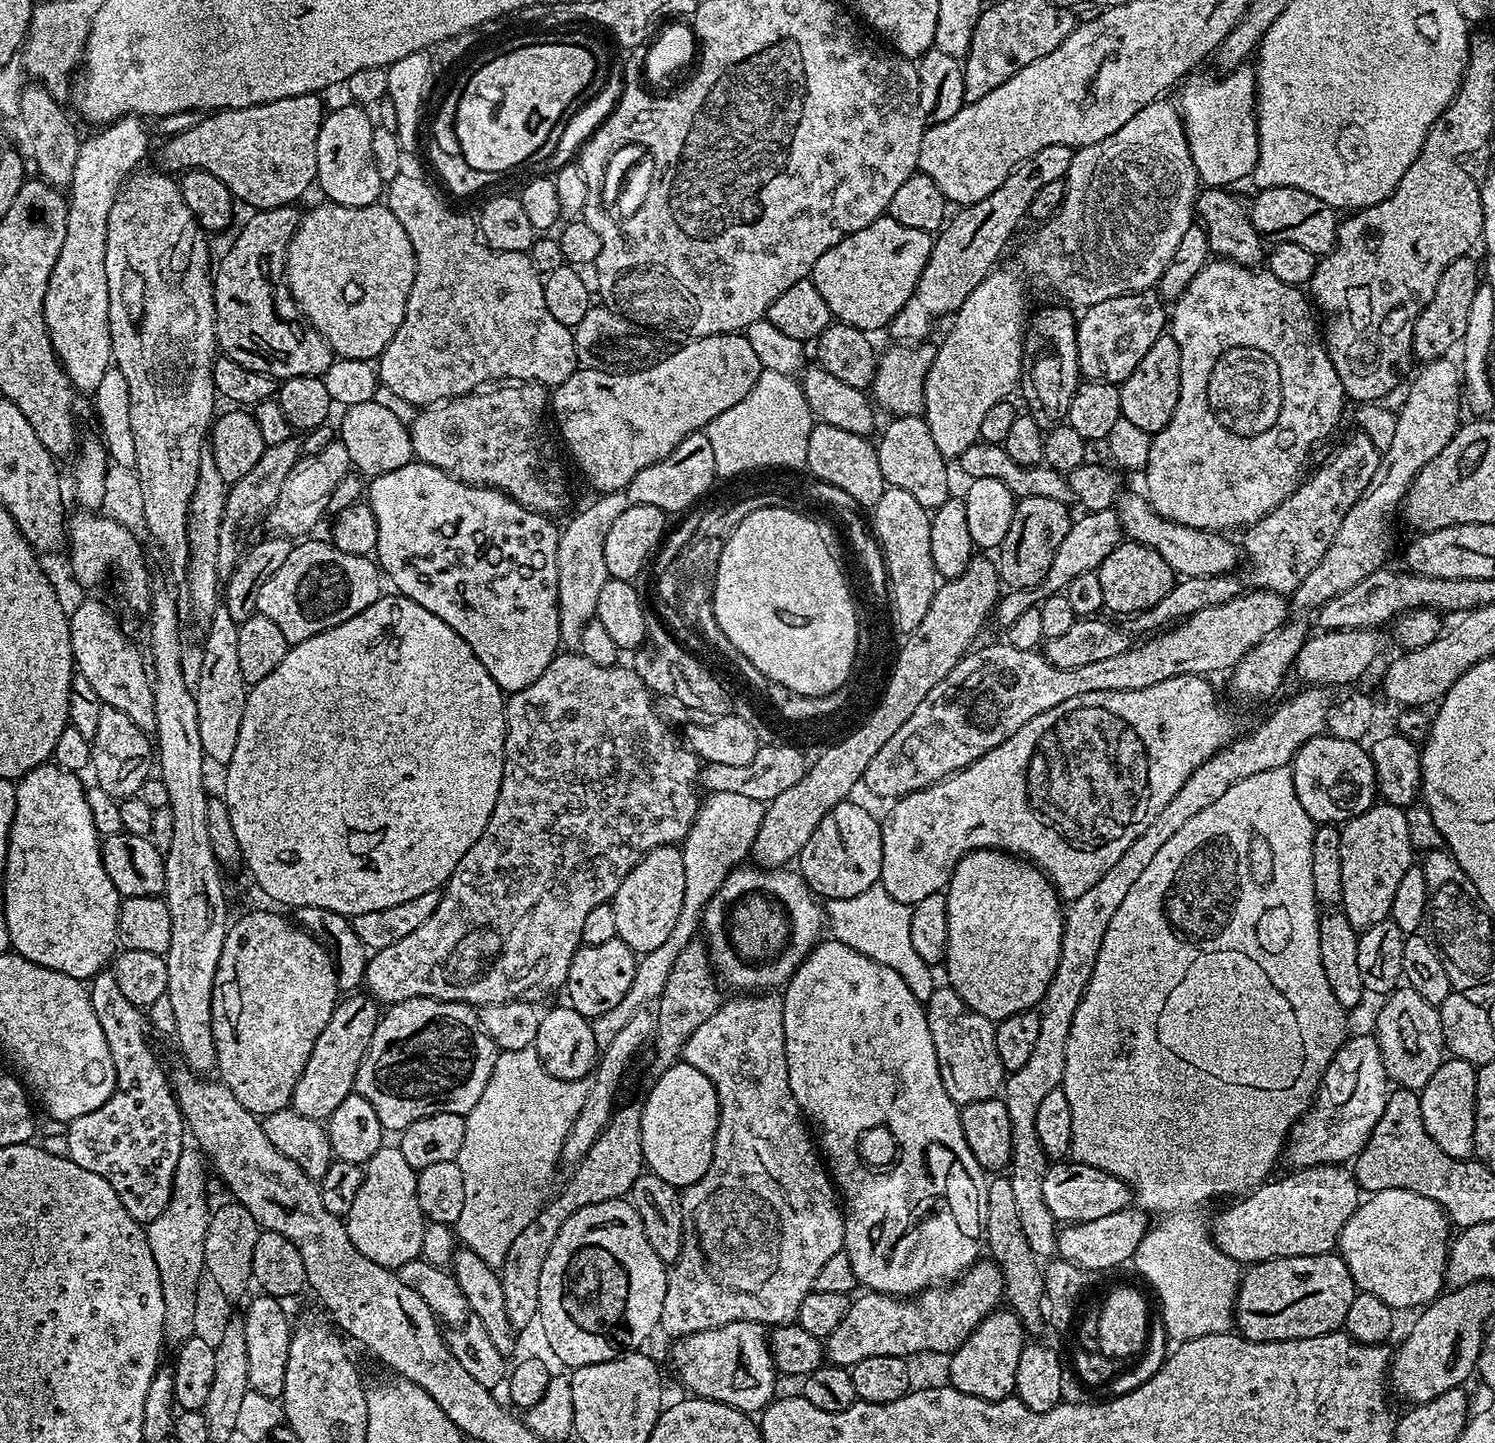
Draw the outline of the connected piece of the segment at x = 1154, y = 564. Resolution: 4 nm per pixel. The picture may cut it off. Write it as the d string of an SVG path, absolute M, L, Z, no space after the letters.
M1122 542L1114 550L1110 550L1110 554L1106 554L1100 567L1096 569L1096 573L1098 582L1102 582L1104 608L1107 611L1121 612L1125 618L1154 606L1154 602L1162 602L1162 598L1170 594L1172 585L1178 580L1172 567L1155 548L1131 542Z

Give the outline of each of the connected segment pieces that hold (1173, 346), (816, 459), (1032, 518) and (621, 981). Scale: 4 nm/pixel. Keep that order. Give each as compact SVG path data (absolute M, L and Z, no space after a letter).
M1161 334L1146 350L1146 355L1142 357L1142 362L1134 366L1134 374L1126 378L1123 384L1119 385L1122 406L1120 415L1123 419L1134 422L1138 430L1155 434L1161 432L1170 422L1174 414L1174 406L1178 406L1178 386L1179 386L1179 348L1178 342L1170 334Z
M813 423L810 442L806 446L806 468L813 472L817 481L842 490L864 510L876 505L886 487L882 469L878 467L875 443L869 437L850 434L850 430L838 430L838 426Z
M1026 496L1016 501L1016 509L1010 518L1010 530L1006 530L1006 538L998 549L998 575L1001 585L1009 589L1040 588L1046 574L1054 562L1054 554L1058 554L1058 546L1062 546L1062 538L1066 538L1066 530L1070 530L1073 517L1068 516L1069 505L1054 502L1054 498L1034 498Z
M619 938L601 944L585 944L577 948L568 967L567 1003L574 1010L578 1010L578 1014L589 1018L606 1014L606 1010L614 1010L614 1006L618 1006L618 1002L626 998L630 982L634 982L637 959L637 953Z

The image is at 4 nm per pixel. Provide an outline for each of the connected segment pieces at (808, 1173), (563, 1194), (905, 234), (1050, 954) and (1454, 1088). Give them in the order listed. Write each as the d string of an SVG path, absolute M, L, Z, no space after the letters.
M736 994L733 996L736 997L733 1000L725 999L717 1012L711 1014L706 1022L703 1022L690 1034L682 1053L683 1063L694 1066L694 1070L702 1070L702 1074L706 1074L706 1078L710 1078L710 1082L718 1094L720 1117L714 1134L714 1154L710 1166L706 1170L706 1174L702 1174L702 1178L698 1178L698 1182L683 1189L680 1197L684 1234L680 1256L668 1268L666 1298L662 1302L659 1326L659 1331L672 1336L671 1338L683 1338L702 1330L726 1326L726 1322L749 1320L765 1326L793 1323L798 1314L798 1306L802 1306L802 1298L806 1298L806 1294L812 1291L814 1278L818 1278L818 1270L822 1270L822 1265L833 1254L841 1252L844 1247L844 1213L841 1201L838 1199L837 1189L814 1147L813 1137L812 1140L808 1137L807 1130L809 1131L809 1129L806 1127L805 1117L790 1090L786 1050L784 1049L783 999L776 994Z
M636 1100L636 1102L622 1107L619 1105L611 1113L610 1122L593 1144L591 1141L591 1144L585 1149L583 1159L577 1161L575 1168L572 1170L574 1172L563 1190L557 1195L555 1193L540 1209L539 1214L528 1223L526 1230L522 1230L522 1234L518 1234L518 1238L514 1238L514 1242L510 1242L510 1250L504 1259L504 1267L499 1273L499 1278L502 1294L506 1300L506 1314L513 1328L523 1330L531 1320L533 1323L537 1319L540 1310L538 1278L542 1278L542 1262L546 1262L546 1254L550 1254L550 1246L554 1246L554 1238L558 1238L558 1230L562 1230L566 1218L578 1214L578 1210L582 1210L582 1206L597 1205L598 1202L625 1197L631 1191L634 1182L643 1173L645 1163L641 1144L642 1108L643 1103Z
M879 216L870 226L842 238L812 267L811 282L822 294L826 306L830 306L833 317L839 323L858 327L867 334L875 334L879 328L887 329L893 318L906 306L906 302L914 294L918 278L930 258L933 237L922 230L910 230L910 226L902 226L893 216Z
M975 848L973 852L967 852L958 862L956 869L952 871L952 877L948 879L946 895L948 898L948 945L942 964L943 967L948 967L947 983L958 994L958 998L962 998L962 1002L966 1002L970 1010L982 1014L987 1020L993 1022L1010 1018L1010 1014L1035 1009L1054 978L1054 970L1058 966L1058 958L1062 950L1062 930L1064 929L1065 913L1062 911L1062 901L1056 895L1056 889L1052 887L1047 876L1035 864L1019 855L999 848Z
M1445 1059L1444 1063L1434 1070L1430 1082L1419 1089L1420 1111L1425 1123L1425 1135L1438 1142L1438 1150L1442 1154L1450 1154L1450 1158L1467 1160L1476 1151L1474 1142L1474 1126L1476 1125L1476 1073L1477 1065L1457 1060Z

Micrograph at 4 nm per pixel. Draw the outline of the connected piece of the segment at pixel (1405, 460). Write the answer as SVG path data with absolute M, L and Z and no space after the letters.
M1452 358L1430 360L1412 380L1408 393L1404 396L1404 405L1396 412L1394 439L1390 441L1390 450L1383 452L1378 470L1374 470L1374 478L1370 478L1370 486L1350 506L1346 518L1342 518L1342 526L1334 534L1326 554L1306 574L1302 583L1291 590L1290 604L1293 609L1305 608L1308 614L1315 613L1330 598L1342 594L1342 590L1350 590L1350 586L1358 586L1362 578L1374 574L1379 568L1389 563L1388 555L1392 552L1392 519L1397 519L1408 494L1408 488L1414 478L1437 456L1450 442L1462 423L1459 416L1462 412L1462 373L1457 361Z

